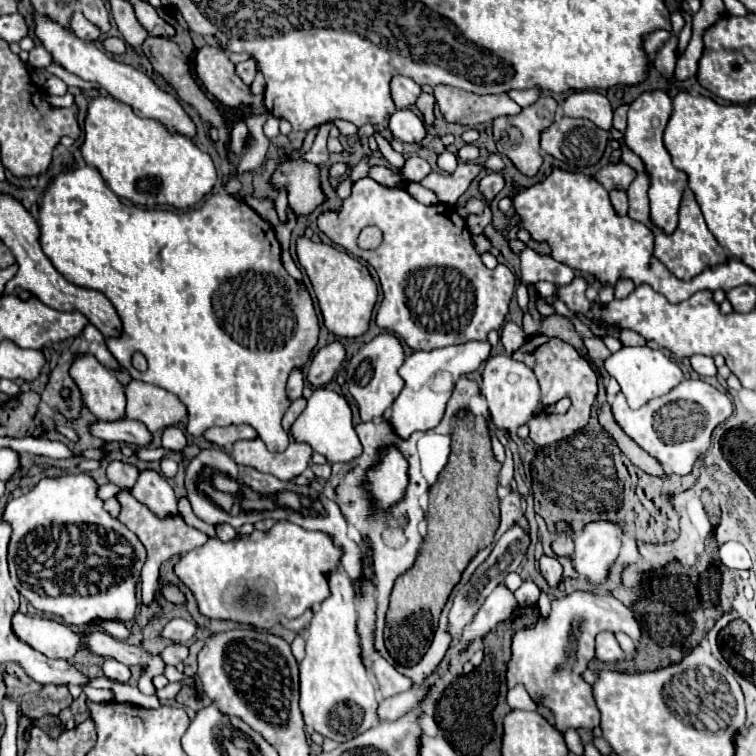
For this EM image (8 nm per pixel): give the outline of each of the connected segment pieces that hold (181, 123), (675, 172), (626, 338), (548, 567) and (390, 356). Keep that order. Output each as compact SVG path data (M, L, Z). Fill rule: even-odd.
M36 16L34 18L34 26L36 26L36 36L40 38L40 42L48 48L48 52L54 56L54 64L66 68L68 72L80 76L82 80L90 80L90 82L96 82L100 84L104 90L108 90L108 94L128 106L132 106L132 110L142 116L142 118L152 118L152 120L158 120L160 124L164 124L172 134L182 134L182 136L188 136L188 138L194 138L196 136L196 124L192 122L192 118L184 112L184 108L180 106L180 102L160 90L146 74L142 74L140 70L128 66L128 64L122 64L114 58L108 58L100 48L96 48L94 44L86 44L82 42L78 36L74 36L72 32L64 30L60 24L48 20L46 16Z
M662 90L644 92L628 108L628 122L626 122L626 132L624 132L628 148L634 154L638 154L646 164L646 172L652 180L650 190L648 190L652 222L658 228L664 228L664 232L676 230L680 196L682 196L682 192L686 190L686 184L688 184L688 176L684 176L684 172L674 168L672 158L670 158L670 154L668 154L668 150L664 148L664 142L662 142L662 134L664 134L664 128L670 120L670 114L672 114L672 100L668 98L666 92L662 92Z
M622 330L620 342L622 342L624 346L644 346L644 344L646 344L646 340L644 340L640 334L632 332L632 330Z
M540 556L538 564L540 564L540 572L542 572L544 580L552 588L558 588L560 580L562 580L562 566L560 566L560 562L556 558L552 558L552 556Z
M382 332L382 334L374 336L368 344L364 344L348 362L346 380L348 380L350 394L358 402L362 422L382 418L384 412L392 406L392 402L400 394L400 390L404 388L404 380L398 374L398 368L402 366L404 358L406 358L406 354L404 354L404 346L402 346L400 338L392 332Z

